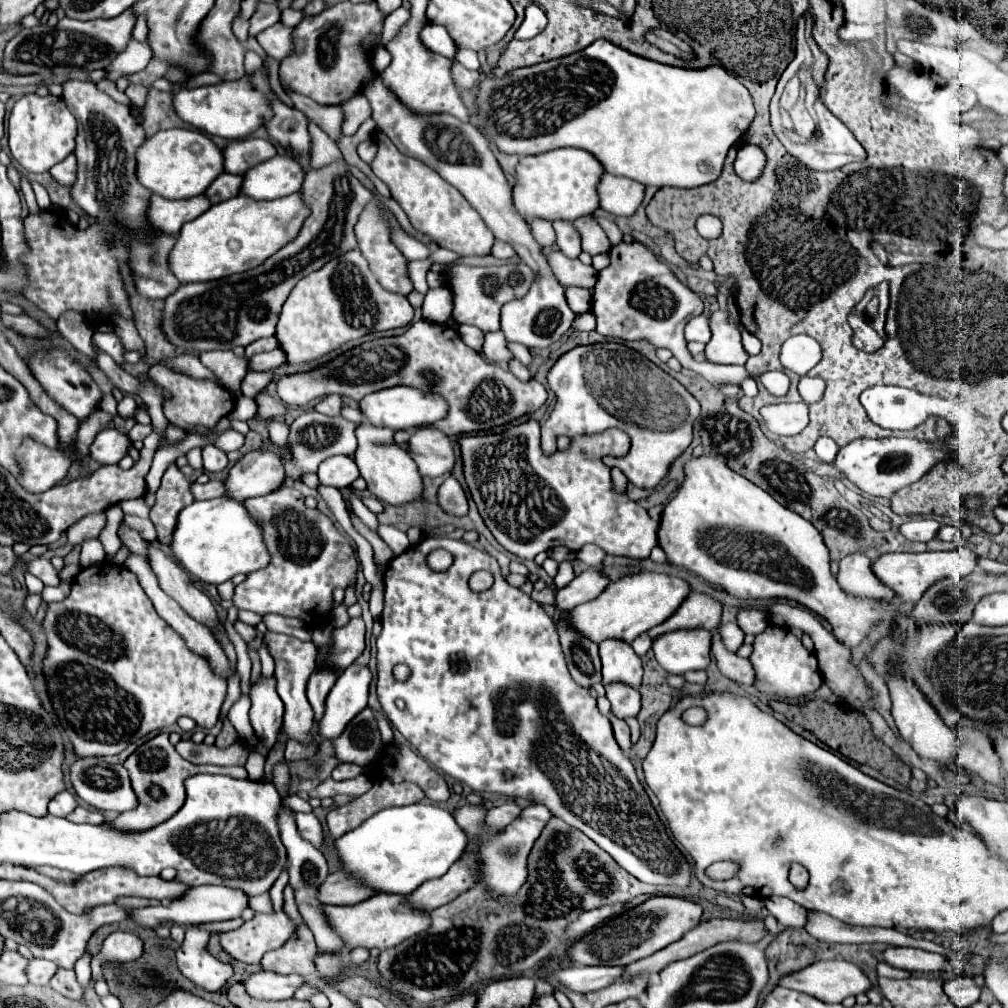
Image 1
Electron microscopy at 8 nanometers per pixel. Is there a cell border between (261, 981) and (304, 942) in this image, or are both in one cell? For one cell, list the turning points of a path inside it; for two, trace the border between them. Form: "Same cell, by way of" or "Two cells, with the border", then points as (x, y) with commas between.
Two cells, with the border (261, 971), (273, 972), (279, 975), (299, 974), (300, 976), (304, 977)

